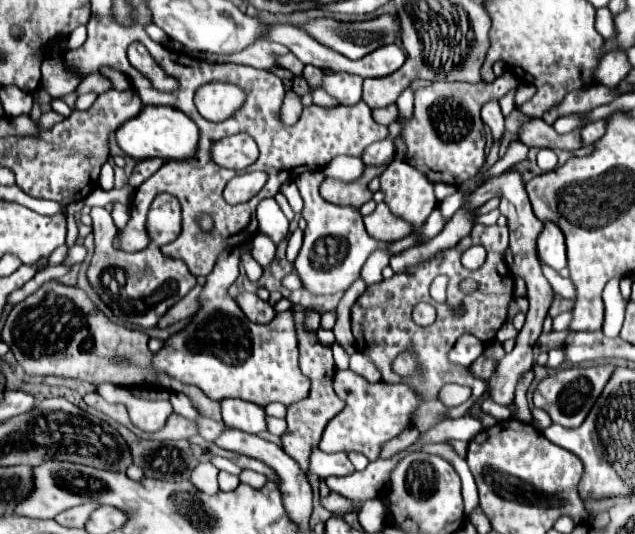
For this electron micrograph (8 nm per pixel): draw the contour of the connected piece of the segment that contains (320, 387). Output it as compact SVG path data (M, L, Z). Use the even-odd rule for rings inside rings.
M298 310L298 316L294 318L294 322L298 326L296 334L298 334L298 344L300 344L300 368L302 368L302 374L306 374L312 380L312 390L310 390L308 398L288 406L288 414L286 414L288 428L286 428L286 434L282 434L282 448L308 472L308 456L310 456L312 446L318 446L322 432L324 432L324 426L328 424L330 418L334 418L344 408L344 402L332 390L332 378L336 372L336 366L332 360L332 350L322 346L316 340L316 336L310 336L306 332L304 316L300 310Z

